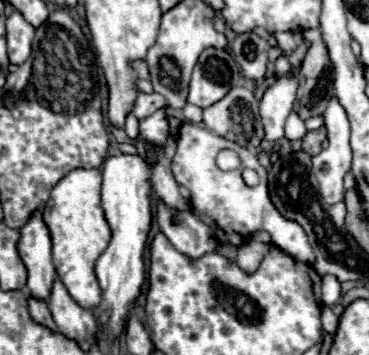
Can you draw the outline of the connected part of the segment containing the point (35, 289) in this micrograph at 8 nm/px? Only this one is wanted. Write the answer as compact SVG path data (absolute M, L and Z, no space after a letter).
M35 210L29 216L27 224L21 228L17 250L29 272L29 292L35 298L47 300L47 296L51 294L53 280L57 278L57 272L51 258L51 234L47 232L47 224L43 224L41 210Z

